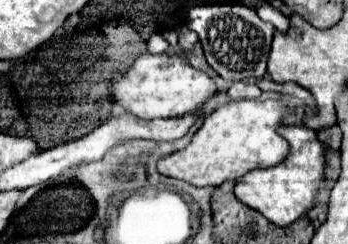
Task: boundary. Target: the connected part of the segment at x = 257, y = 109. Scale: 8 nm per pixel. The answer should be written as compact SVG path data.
M234 101L218 107L208 115L202 127L194 133L188 147L158 161L158 173L182 179L196 187L218 187L224 181L236 181L252 169L272 167L288 155L288 143L276 133L282 117L290 113L280 101Z

